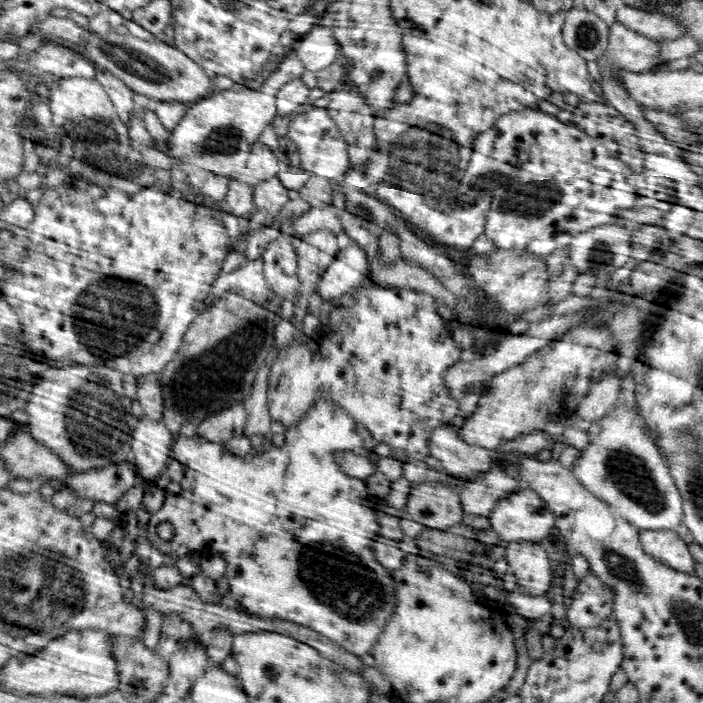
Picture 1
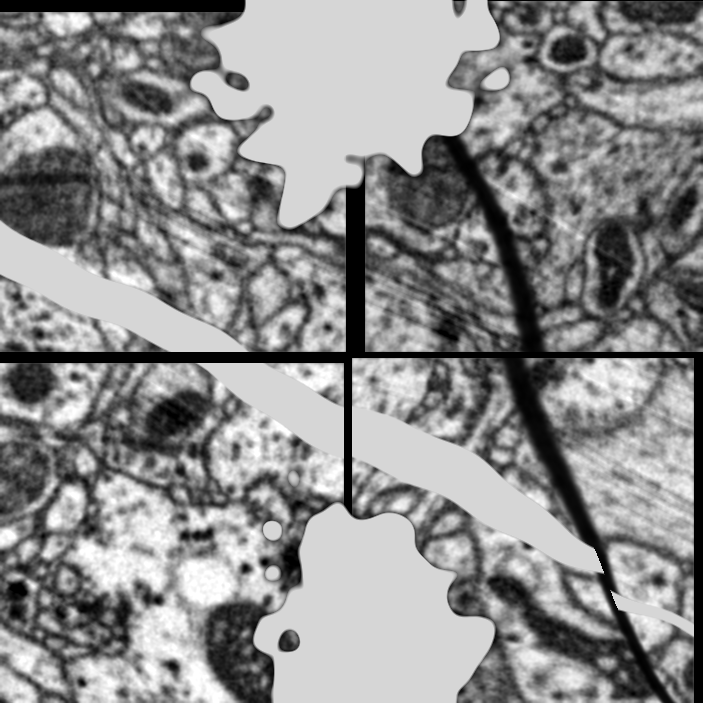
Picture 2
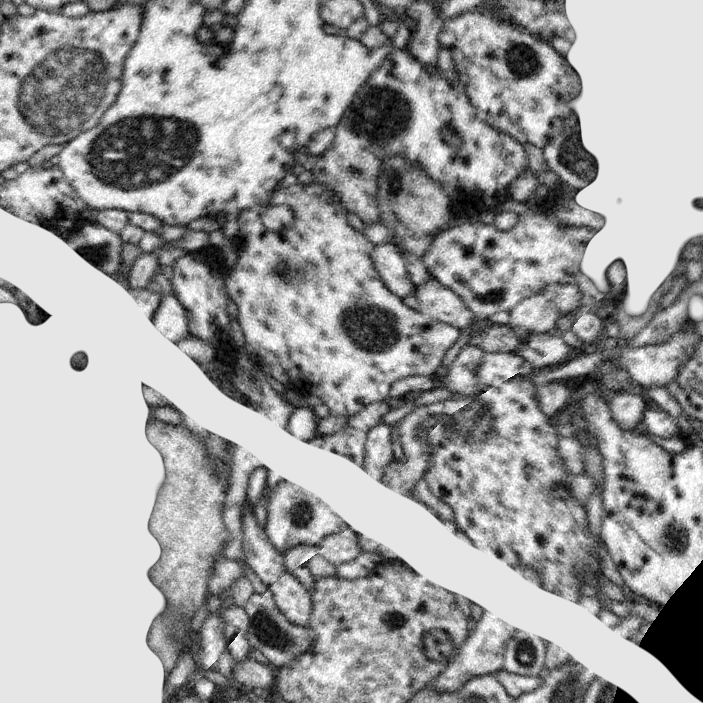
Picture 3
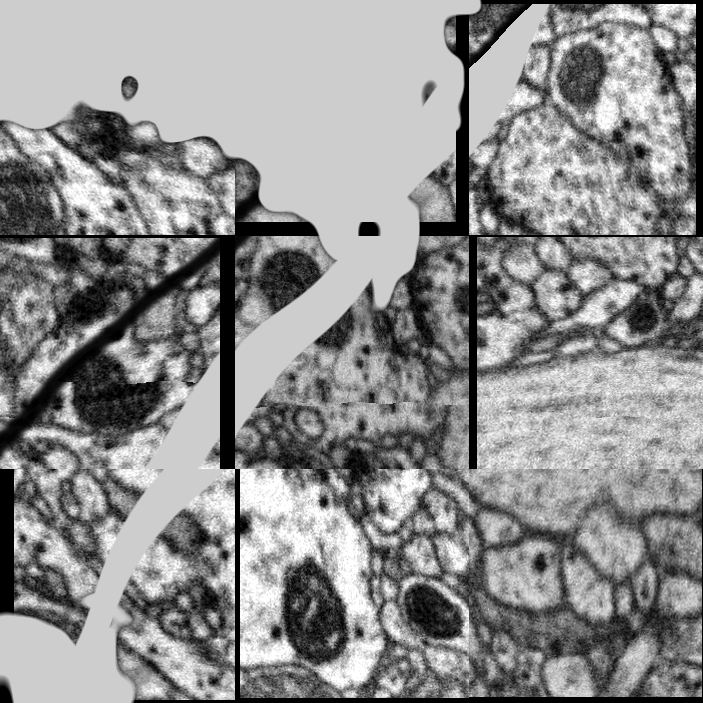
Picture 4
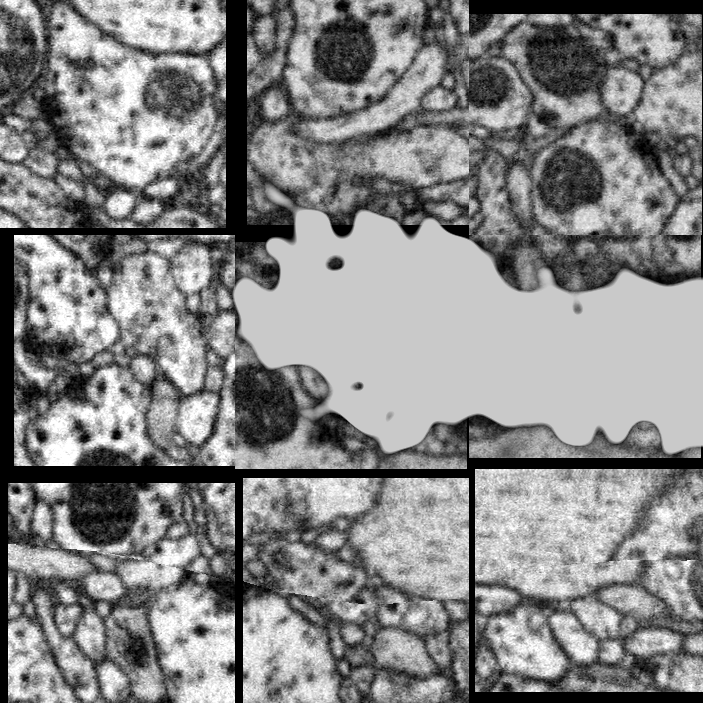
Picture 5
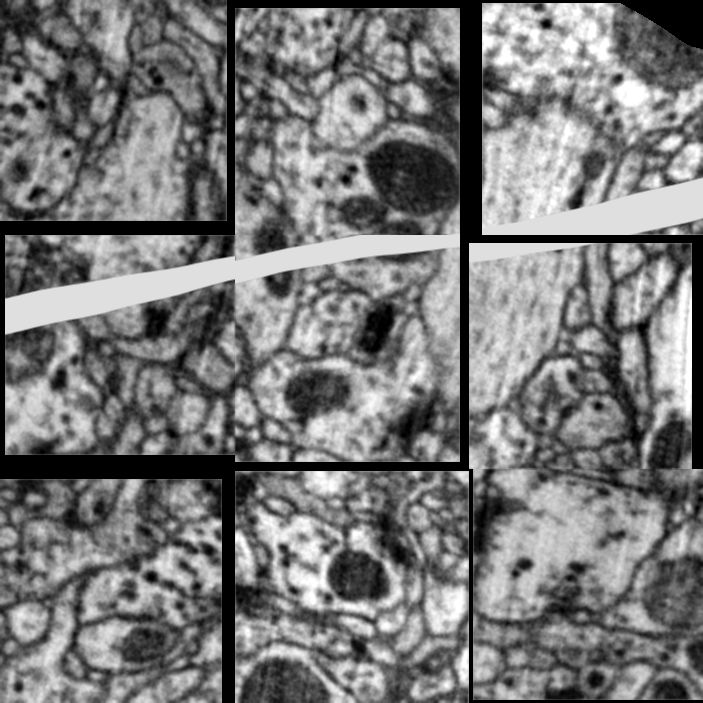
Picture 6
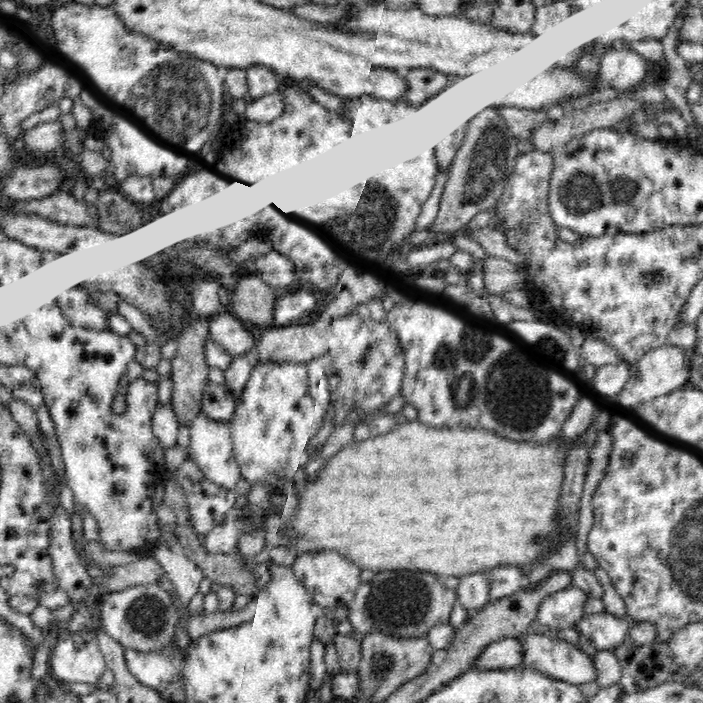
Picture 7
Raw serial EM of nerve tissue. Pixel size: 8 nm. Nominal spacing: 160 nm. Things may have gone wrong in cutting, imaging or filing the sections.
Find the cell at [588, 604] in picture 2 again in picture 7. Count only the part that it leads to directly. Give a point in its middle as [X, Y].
[565, 609]

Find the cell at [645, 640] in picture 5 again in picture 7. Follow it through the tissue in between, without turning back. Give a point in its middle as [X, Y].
[605, 632]

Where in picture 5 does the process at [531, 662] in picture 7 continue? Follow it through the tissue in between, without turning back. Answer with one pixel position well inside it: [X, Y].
[522, 639]

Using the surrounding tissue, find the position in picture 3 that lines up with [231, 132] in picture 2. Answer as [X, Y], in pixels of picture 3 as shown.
[621, 325]

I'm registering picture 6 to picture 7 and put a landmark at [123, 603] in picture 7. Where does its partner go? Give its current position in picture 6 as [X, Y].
[456, 607]

